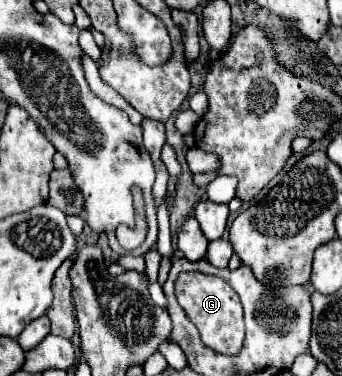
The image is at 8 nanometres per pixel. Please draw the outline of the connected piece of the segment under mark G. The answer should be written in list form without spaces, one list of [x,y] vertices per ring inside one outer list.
[[[181,272],[175,282],[175,296],[179,306],[185,310],[187,318],[197,326],[201,340],[207,348],[229,356],[241,350],[245,338],[243,310],[237,294],[233,294],[233,290],[225,286],[225,282],[201,272]]]

